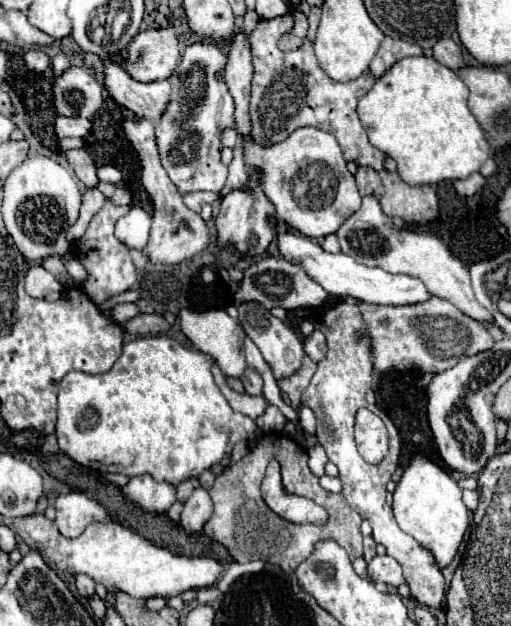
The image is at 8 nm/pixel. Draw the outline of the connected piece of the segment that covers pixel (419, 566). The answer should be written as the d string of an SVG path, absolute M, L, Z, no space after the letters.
M338 304L330 308L324 318L320 320L320 330L324 332L328 340L328 354L324 360L318 362L316 374L312 376L308 388L302 394L302 406L312 408L316 414L316 438L318 444L326 450L326 456L330 462L338 466L340 482L342 482L342 494L350 508L354 508L362 518L366 518L372 524L372 536L376 542L384 544L388 554L394 556L402 568L406 584L410 586L412 596L428 606L428 608L442 608L446 604L446 582L444 574L438 568L434 554L428 548L422 548L412 536L404 534L398 528L398 522L394 520L394 512L386 502L386 484L392 478L398 458L400 458L400 436L390 418L386 422L390 432L390 450L386 458L378 464L368 464L356 450L354 444L354 420L356 412L360 408L368 408L366 402L366 390L372 388L372 354L366 344L366 340L356 340L356 334L362 330L362 316L358 312L358 306L350 304Z

